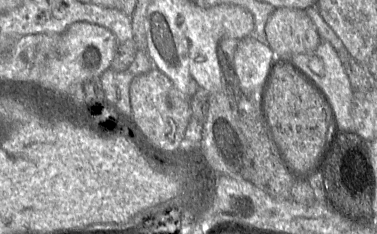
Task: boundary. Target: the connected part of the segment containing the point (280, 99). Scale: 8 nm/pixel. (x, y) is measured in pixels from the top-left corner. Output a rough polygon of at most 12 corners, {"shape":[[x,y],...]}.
{"shape":[[278,65],[262,111],[304,178],[335,133],[330,104]]}

